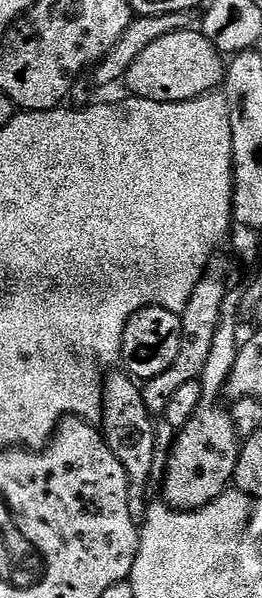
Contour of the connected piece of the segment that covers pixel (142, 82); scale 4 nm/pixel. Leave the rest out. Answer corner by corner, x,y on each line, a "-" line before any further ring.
197,29
176,31
167,37
159,37
131,65
123,80
134,96
160,103
182,103
200,95
208,95
223,79
223,56

